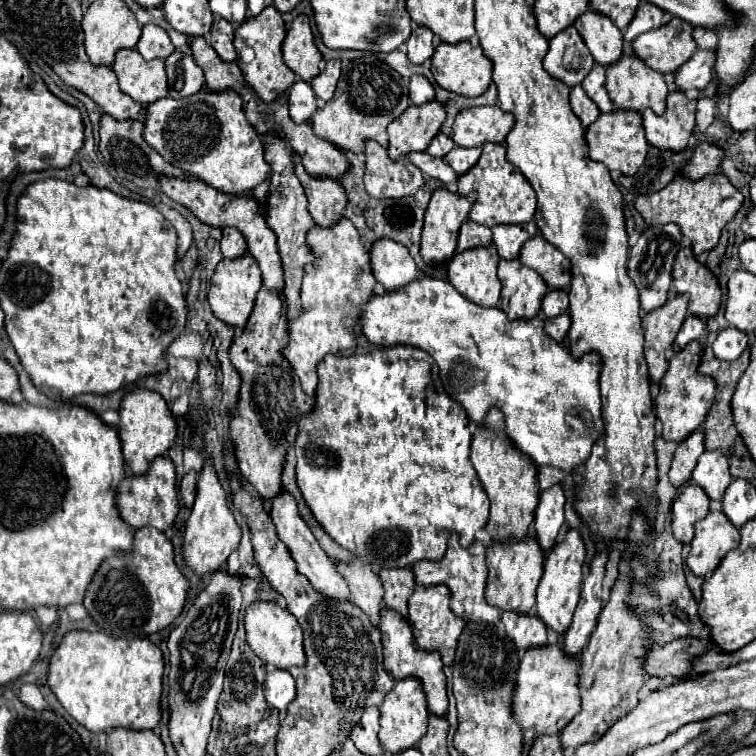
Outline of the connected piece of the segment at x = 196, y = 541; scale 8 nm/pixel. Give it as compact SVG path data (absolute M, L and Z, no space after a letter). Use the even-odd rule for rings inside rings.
M209 459L205 461L201 475L199 475L199 483L197 483L197 471L187 471L187 475L181 479L181 485L179 485L185 505L191 507L195 501L193 511L185 523L183 557L185 557L185 563L199 575L207 575L215 569L225 567L227 557L239 545L239 539L241 539L241 527L237 525L233 511L229 509L227 493L223 491L219 475L211 463L213 461ZM195 485L197 485L197 499L195 499Z

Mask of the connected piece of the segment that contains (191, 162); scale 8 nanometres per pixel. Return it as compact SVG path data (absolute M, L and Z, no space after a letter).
M205 91L183 99L165 97L147 109L145 141L171 165L195 175L223 193L247 193L271 177L263 143L245 119L243 101L235 91Z

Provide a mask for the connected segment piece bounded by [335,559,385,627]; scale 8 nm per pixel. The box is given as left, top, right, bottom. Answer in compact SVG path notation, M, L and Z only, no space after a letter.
M353 559L351 563L339 563L335 561L339 573L347 579L351 589L351 601L363 609L363 613L369 615L371 623L379 627L381 623L381 611L383 605L383 583L379 581L379 575L371 571L371 567L359 559Z

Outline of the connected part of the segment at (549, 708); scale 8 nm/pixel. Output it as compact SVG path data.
M559 635L555 645L529 647L525 655L521 657L521 665L517 673L517 687L515 687L515 697L513 697L513 713L525 731L533 727L535 735L553 735L553 733L559 733L579 713L581 663L577 657L569 657L569 653L563 653L563 651L565 651L563 635Z

